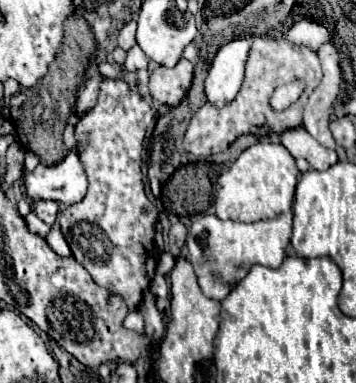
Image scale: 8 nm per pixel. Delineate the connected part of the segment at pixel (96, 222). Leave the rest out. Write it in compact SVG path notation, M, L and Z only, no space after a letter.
M120 78L102 80L98 86L96 106L88 110L76 124L78 156L86 170L88 192L82 202L66 206L58 214L58 222L72 250L72 256L88 270L98 286L106 288L112 296L122 296L128 310L136 310L140 306L142 294L148 290L158 264L158 250L154 246L154 224L158 220L158 214L144 194L143 174L140 170L140 152L143 150L146 128L154 122L154 118L156 114L152 106L138 92L130 90L126 82L122 82Z

